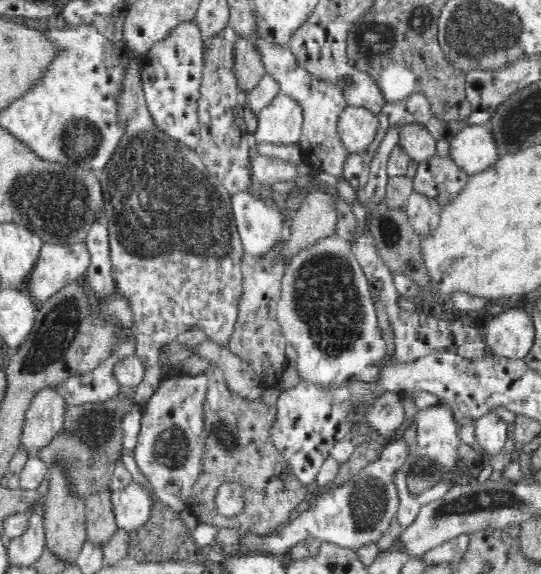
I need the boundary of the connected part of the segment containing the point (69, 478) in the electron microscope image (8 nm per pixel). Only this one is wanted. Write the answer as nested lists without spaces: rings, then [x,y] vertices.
[[[115,393],[113,397],[99,401],[82,401],[81,403],[67,403],[64,407],[63,423],[59,433],[52,440],[49,447],[45,447],[38,457],[49,467],[59,468],[66,481],[66,493],[79,501],[85,501],[91,495],[111,491],[111,479],[115,463],[123,459],[123,421],[133,411],[134,399],[127,393]]]

